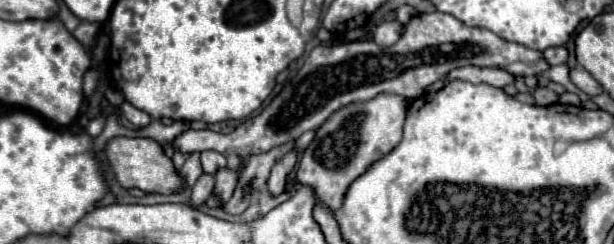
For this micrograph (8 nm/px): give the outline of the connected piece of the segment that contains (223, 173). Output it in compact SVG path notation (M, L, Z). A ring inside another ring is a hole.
M219 169L217 171L217 189L215 189L215 195L221 199L221 203L227 203L229 197L233 195L235 191L235 185L239 181L239 169Z

